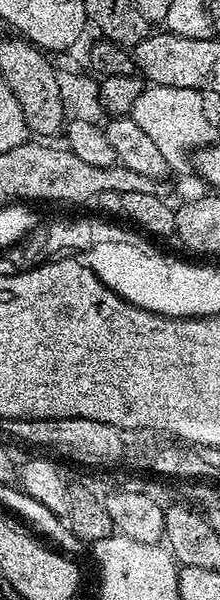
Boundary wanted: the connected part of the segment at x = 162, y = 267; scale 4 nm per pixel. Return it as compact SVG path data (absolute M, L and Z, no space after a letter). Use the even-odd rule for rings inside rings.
M97 242L97 246L84 247L83 261L85 265L90 266L95 272L95 276L99 276L101 283L107 288L111 288L123 300L127 300L131 304L135 304L144 310L150 310L156 314L166 314L168 318L200 318L197 310L201 310L201 264L196 261L184 262L181 258L172 258L169 252L162 252L162 254L145 254L145 250L133 250L133 246L113 246L113 242Z

